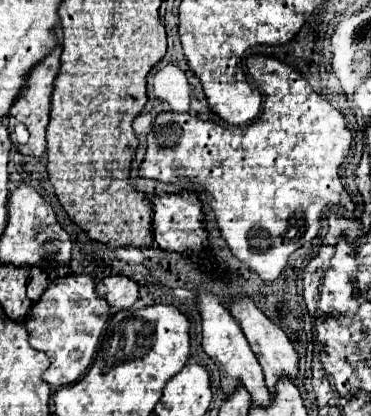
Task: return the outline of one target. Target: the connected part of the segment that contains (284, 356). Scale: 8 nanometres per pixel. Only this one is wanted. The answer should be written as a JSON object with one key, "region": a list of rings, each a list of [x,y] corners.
{"region":[[[238,298],[230,304],[230,312],[234,314],[234,318],[240,322],[242,332],[248,338],[248,344],[252,348],[252,352],[256,354],[262,370],[264,370],[264,378],[266,378],[266,386],[270,390],[270,394],[276,394],[276,382],[280,378],[290,378],[294,384],[298,380],[298,352],[294,350],[292,342],[288,340],[286,332],[276,326],[274,322],[270,322],[256,306],[250,298]]]}

